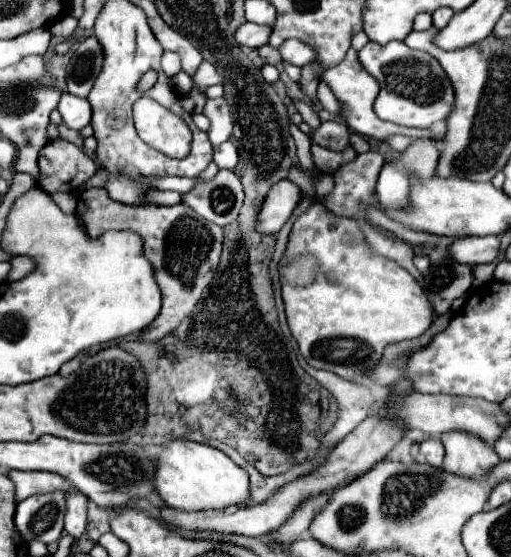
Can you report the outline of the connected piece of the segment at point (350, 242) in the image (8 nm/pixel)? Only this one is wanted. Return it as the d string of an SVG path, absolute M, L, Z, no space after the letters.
M314 202L292 224L286 252L284 252L286 258L302 256L302 254L314 254L318 258L320 264L318 276L310 286L304 288L282 286L282 302L284 302L288 328L298 342L300 354L306 358L310 366L330 370L348 380L362 380L364 372L370 370L374 364L378 364L384 346L400 340L416 338L432 324L434 310L426 294L422 292L422 288L402 266L370 250L364 232L360 230L356 220L334 216L320 202Z

